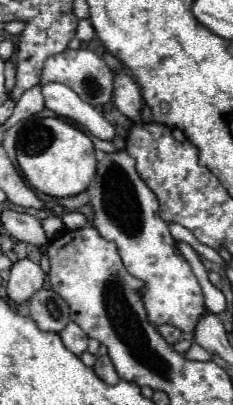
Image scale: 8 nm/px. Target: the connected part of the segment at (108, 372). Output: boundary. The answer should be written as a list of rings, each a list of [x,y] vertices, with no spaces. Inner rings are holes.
[[[98,356],[96,364],[94,364],[94,372],[106,382],[106,384],[116,384],[120,380],[120,376],[114,370],[114,364],[108,356]]]

